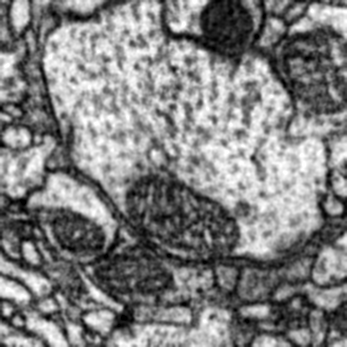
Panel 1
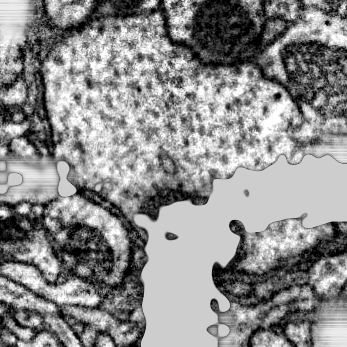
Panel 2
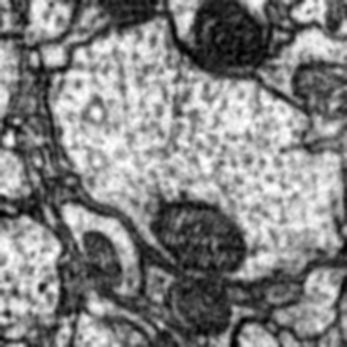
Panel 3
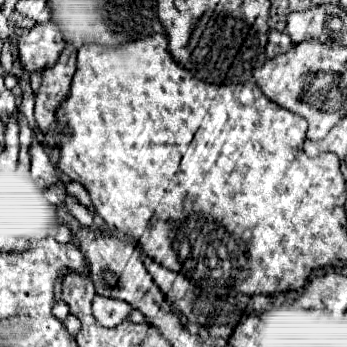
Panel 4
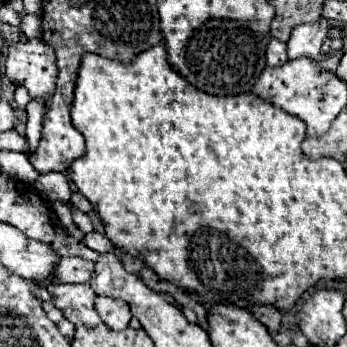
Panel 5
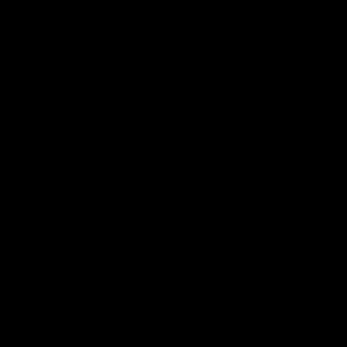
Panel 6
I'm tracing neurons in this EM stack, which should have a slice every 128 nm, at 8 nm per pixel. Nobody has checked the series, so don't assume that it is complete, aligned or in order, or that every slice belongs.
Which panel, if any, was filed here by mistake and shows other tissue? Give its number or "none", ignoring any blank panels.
none

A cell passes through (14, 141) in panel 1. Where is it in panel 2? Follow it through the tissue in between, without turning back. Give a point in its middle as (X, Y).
(23, 147)

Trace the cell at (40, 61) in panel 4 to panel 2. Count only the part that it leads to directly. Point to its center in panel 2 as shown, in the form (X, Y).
(70, 4)

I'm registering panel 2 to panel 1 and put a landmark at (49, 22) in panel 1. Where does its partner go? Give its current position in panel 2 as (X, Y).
(46, 15)

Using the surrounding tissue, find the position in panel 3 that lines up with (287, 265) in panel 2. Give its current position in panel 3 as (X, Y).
(283, 267)

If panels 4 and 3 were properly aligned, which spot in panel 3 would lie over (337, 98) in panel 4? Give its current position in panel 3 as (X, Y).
(341, 100)

